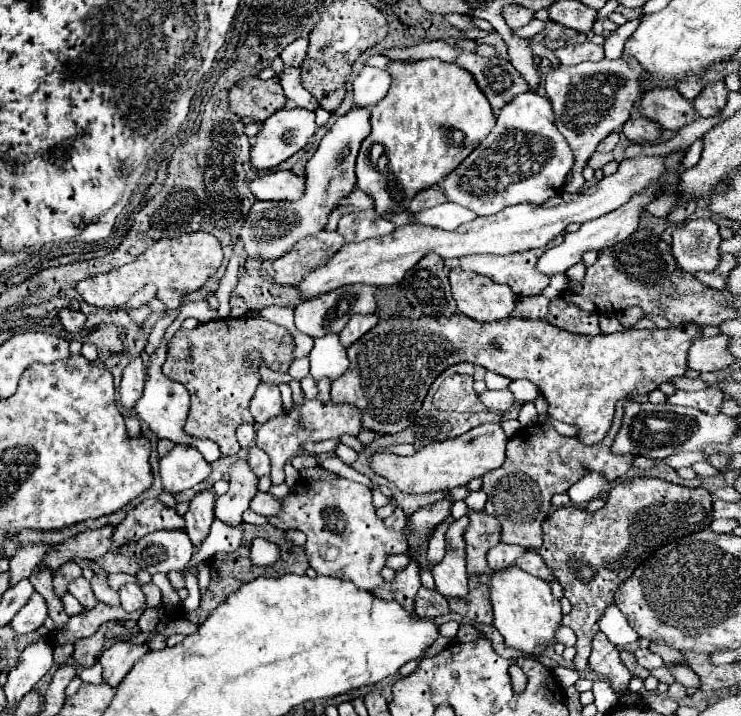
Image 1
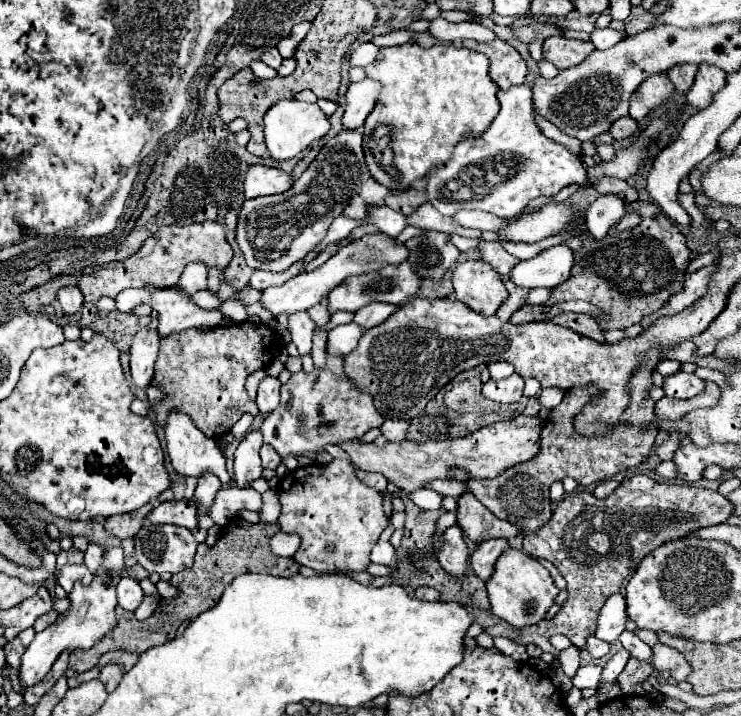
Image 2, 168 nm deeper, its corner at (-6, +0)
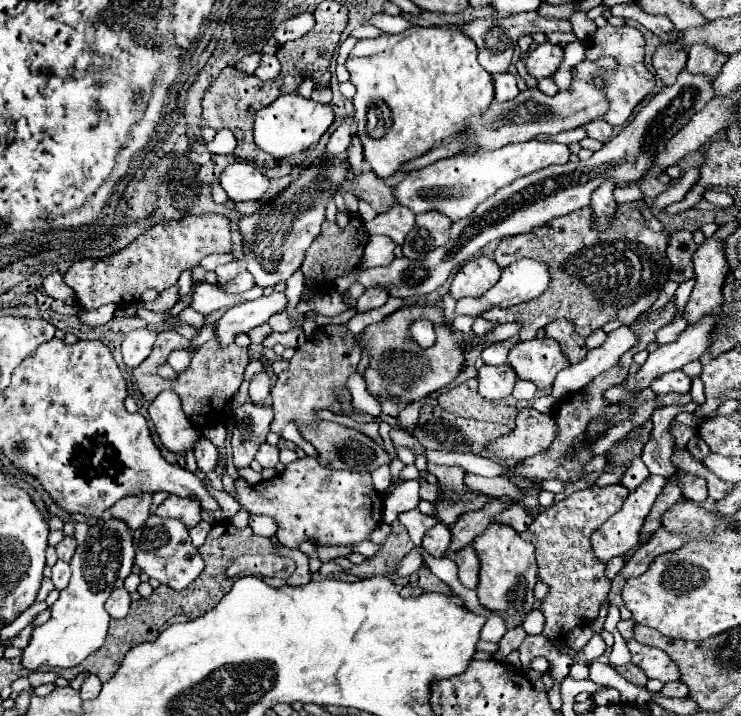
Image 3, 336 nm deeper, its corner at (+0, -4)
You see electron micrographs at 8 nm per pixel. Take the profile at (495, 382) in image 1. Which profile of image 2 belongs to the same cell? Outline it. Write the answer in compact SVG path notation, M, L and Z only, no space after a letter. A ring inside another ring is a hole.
M500 360L500 362L490 362L490 364L488 364L488 370L490 370L490 376L492 376L494 380L500 380L500 378L510 376L510 374L514 372L514 366L512 366L510 362Z

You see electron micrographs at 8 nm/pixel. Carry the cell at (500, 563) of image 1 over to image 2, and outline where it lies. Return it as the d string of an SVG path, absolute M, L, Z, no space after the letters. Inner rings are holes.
M492 538L482 544L478 544L470 554L470 568L480 580L488 580L494 572L494 564L502 550L508 546L508 540L504 538Z

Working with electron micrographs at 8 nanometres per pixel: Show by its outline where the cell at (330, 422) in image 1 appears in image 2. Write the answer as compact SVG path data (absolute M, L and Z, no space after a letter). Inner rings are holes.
M328 356L324 368L312 372L296 372L280 390L280 406L272 410L264 424L262 436L282 458L292 454L322 452L328 444L340 444L364 436L370 428L382 426L384 416L374 408L372 396L362 392L344 372L344 358Z

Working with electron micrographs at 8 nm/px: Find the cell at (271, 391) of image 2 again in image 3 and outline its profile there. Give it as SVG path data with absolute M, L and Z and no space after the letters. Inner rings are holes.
M260 372L260 374L256 374L254 378L252 378L252 382L250 382L250 400L252 400L252 404L256 404L256 406L262 406L264 402L266 402L266 398L270 396L270 378L268 378L268 374L266 372Z

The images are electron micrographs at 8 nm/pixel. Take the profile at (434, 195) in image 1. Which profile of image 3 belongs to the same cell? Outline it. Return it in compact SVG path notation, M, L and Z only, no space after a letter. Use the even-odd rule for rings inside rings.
M364 172L360 178L348 180L344 184L344 188L352 194L358 194L360 198L368 200L372 204L372 208L378 214L386 214L392 206L398 204L396 196L394 196L394 188L388 186L382 178L378 178L374 172Z

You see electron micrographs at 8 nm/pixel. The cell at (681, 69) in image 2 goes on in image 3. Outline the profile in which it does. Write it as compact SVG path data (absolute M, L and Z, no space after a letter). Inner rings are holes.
M660 44L654 54L654 70L662 78L666 86L672 86L678 78L678 74L686 66L686 52L680 48L670 48L668 44Z

